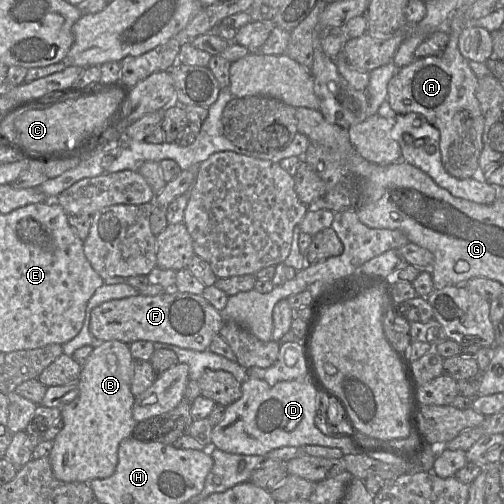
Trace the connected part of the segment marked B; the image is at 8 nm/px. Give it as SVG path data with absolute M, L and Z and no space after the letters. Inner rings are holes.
M120 341L98 342L91 354L81 365L78 379L78 396L60 409L63 428L52 441L49 454L54 476L62 481L90 482L93 479L110 477L118 463L118 447L120 442L132 436L135 425L133 418L134 395L131 392L133 378L133 357L129 345Z

